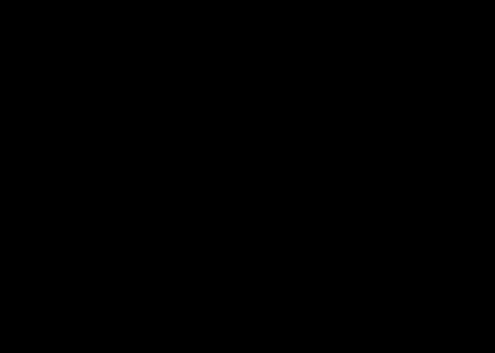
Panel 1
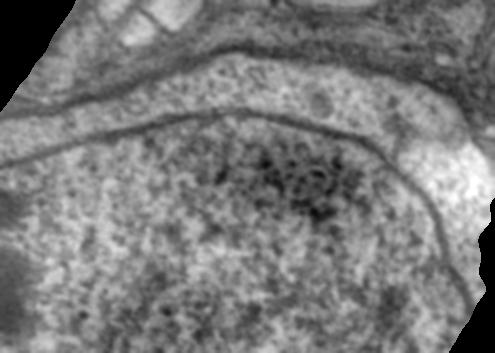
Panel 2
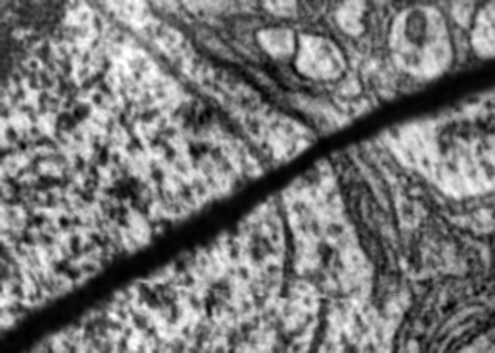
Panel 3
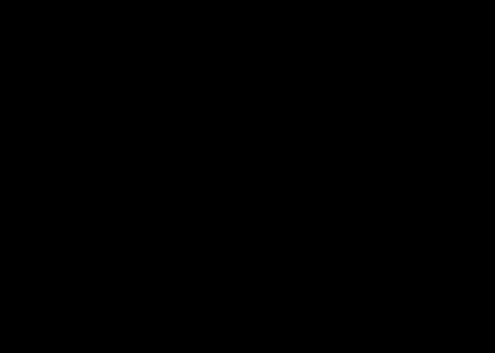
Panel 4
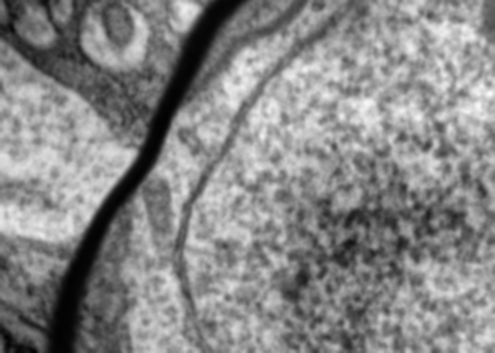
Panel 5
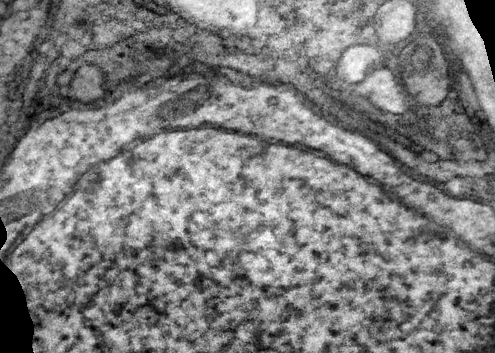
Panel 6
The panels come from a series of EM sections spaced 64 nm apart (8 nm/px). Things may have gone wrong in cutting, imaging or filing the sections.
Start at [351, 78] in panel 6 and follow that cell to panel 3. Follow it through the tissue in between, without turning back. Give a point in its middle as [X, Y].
[319, 59]

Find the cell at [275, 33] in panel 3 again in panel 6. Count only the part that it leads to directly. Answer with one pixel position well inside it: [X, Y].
[379, 86]

